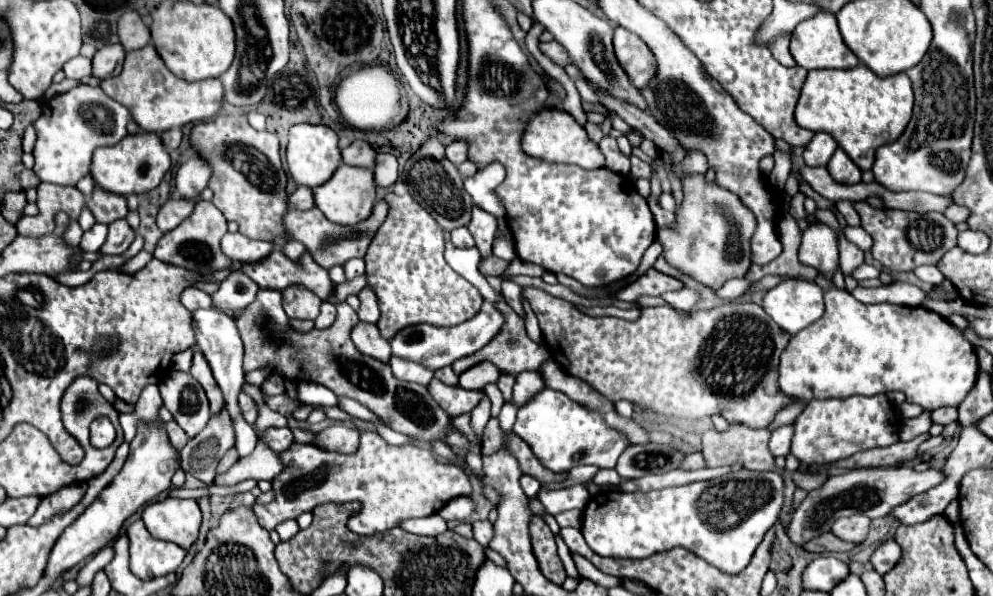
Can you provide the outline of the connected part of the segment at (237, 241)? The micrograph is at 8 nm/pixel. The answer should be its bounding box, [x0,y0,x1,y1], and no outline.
[222,233,274,261]

